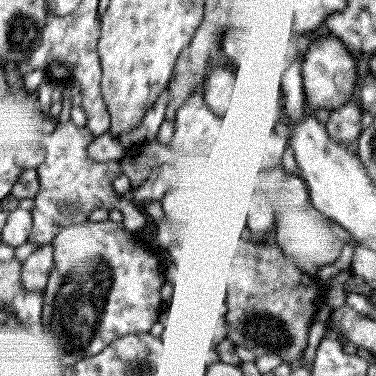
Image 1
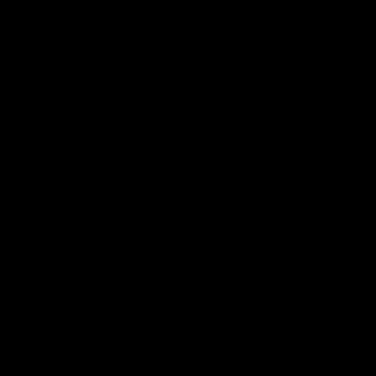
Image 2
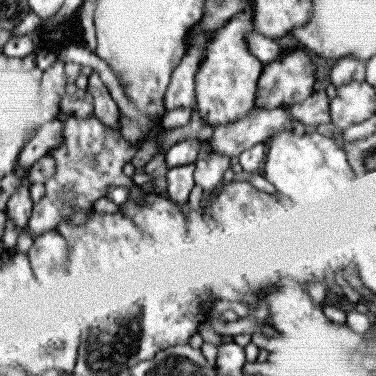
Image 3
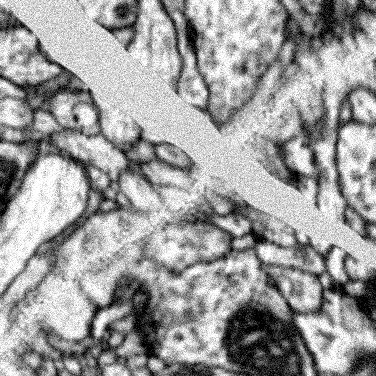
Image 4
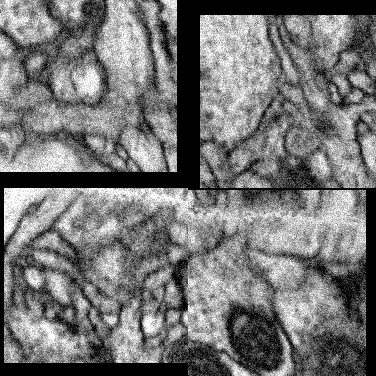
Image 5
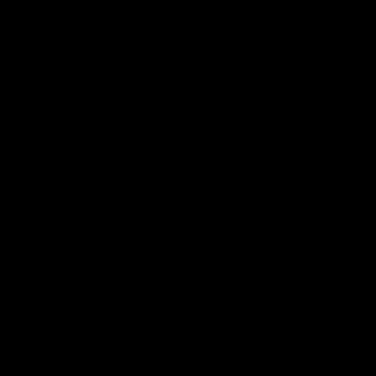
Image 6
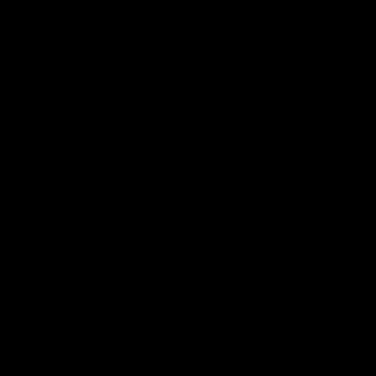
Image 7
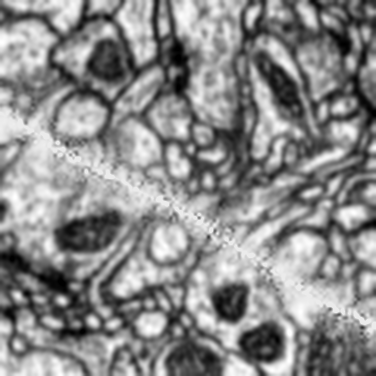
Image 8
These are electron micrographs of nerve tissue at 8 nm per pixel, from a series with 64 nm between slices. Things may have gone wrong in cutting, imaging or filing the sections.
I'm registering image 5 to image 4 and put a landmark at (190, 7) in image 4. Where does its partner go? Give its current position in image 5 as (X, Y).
(164, 12)

